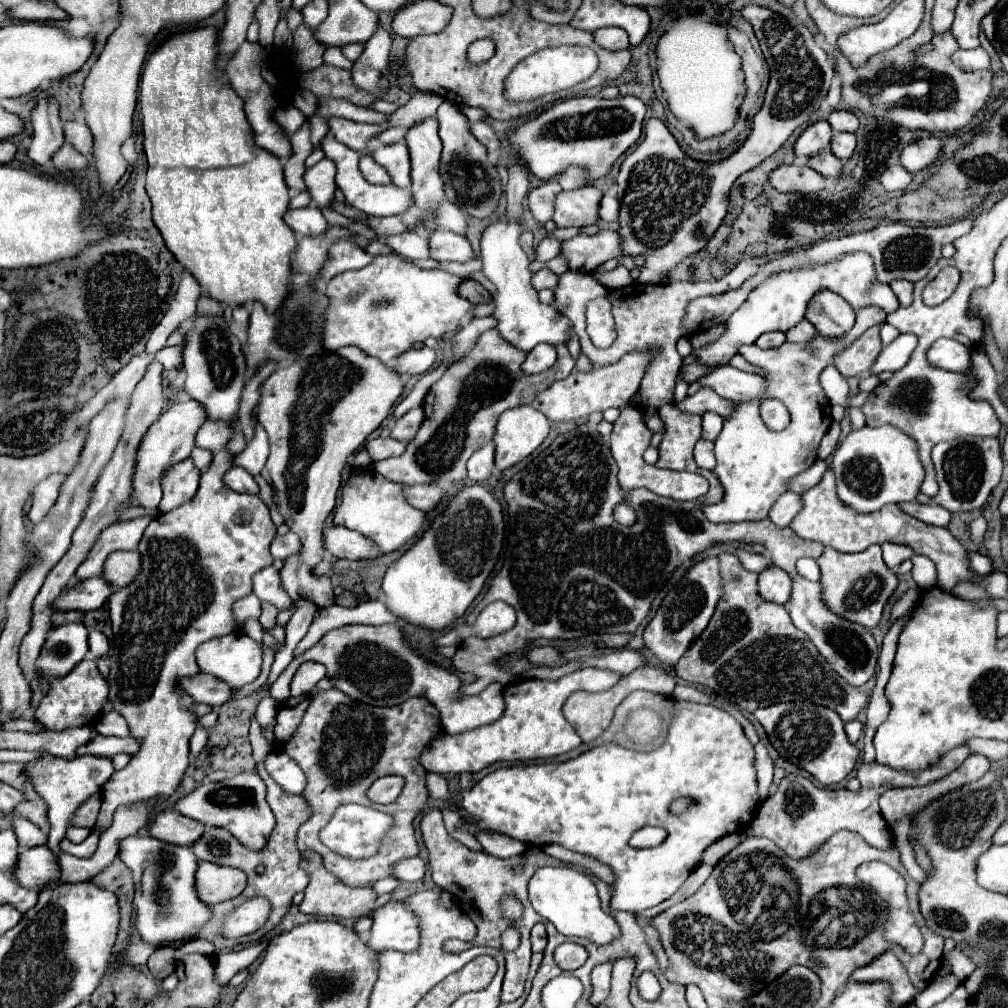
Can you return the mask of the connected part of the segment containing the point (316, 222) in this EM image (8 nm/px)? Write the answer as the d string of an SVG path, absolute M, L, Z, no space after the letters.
M315 206L307 208L297 208L297 210L287 210L283 216L285 224L301 234L321 234L327 230L327 220L323 218L321 210Z

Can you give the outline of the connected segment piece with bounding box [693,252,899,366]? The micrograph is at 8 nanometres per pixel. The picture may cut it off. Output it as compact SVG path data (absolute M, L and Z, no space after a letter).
M853 252L853 254L841 256L835 262L777 272L769 276L767 280L763 280L755 290L751 290L745 304L737 312L733 312L731 318L727 320L727 330L717 342L701 350L693 350L693 354L699 358L699 364L709 364L709 366L727 364L737 354L739 346L753 344L757 336L765 332L773 332L773 330L787 332L789 328L797 326L805 318L809 300L821 290L831 290L839 294L855 310L865 308L865 306L879 306L885 312L895 312L899 308L899 300L893 294L893 290L887 284L877 284L873 280L875 280L875 266L867 252Z

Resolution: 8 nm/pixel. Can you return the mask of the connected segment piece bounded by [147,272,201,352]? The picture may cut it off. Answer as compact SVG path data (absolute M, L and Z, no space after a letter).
M183 272L183 280L179 284L179 290L167 310L167 314L163 316L163 320L155 326L149 342L147 342L147 352L159 352L161 348L165 348L165 340L189 318L195 316L195 308L197 308L197 300L201 296L201 286L199 282L189 274Z

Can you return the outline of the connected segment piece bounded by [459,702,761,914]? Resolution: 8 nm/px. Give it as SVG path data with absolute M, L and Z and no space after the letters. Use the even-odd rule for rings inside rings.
M675 702L675 706L677 712L667 740L657 750L635 752L617 744L603 744L567 762L511 766L487 774L473 790L461 792L459 796L459 806L477 820L469 822L471 834L477 830L491 830L517 838L527 846L561 844L609 864L615 870L611 910L635 914L671 898L697 868L705 848L725 834L743 832L761 804L753 766L755 752L753 744L743 736L741 724L715 706L695 702ZM681 796L693 798L695 804L681 816L673 816L667 808L671 800ZM643 826L661 826L669 832L669 838L657 848L647 850L627 846L631 834Z

